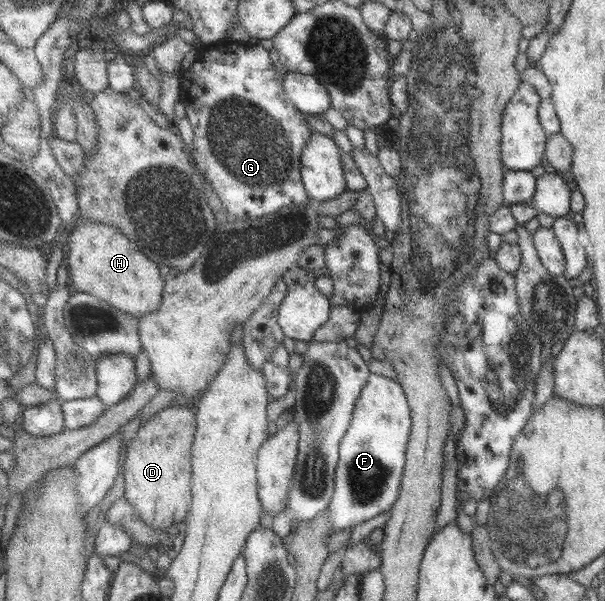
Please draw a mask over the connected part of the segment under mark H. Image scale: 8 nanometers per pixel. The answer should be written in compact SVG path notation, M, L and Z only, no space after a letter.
M79 222L70 231L67 270L73 289L88 292L88 294L97 296L100 300L106 300L112 306L120 308L124 312L130 312L141 319L142 316L156 312L162 306L166 278L160 274L162 270L160 270L158 262L152 261L127 237L120 228L104 224L104 222Z

